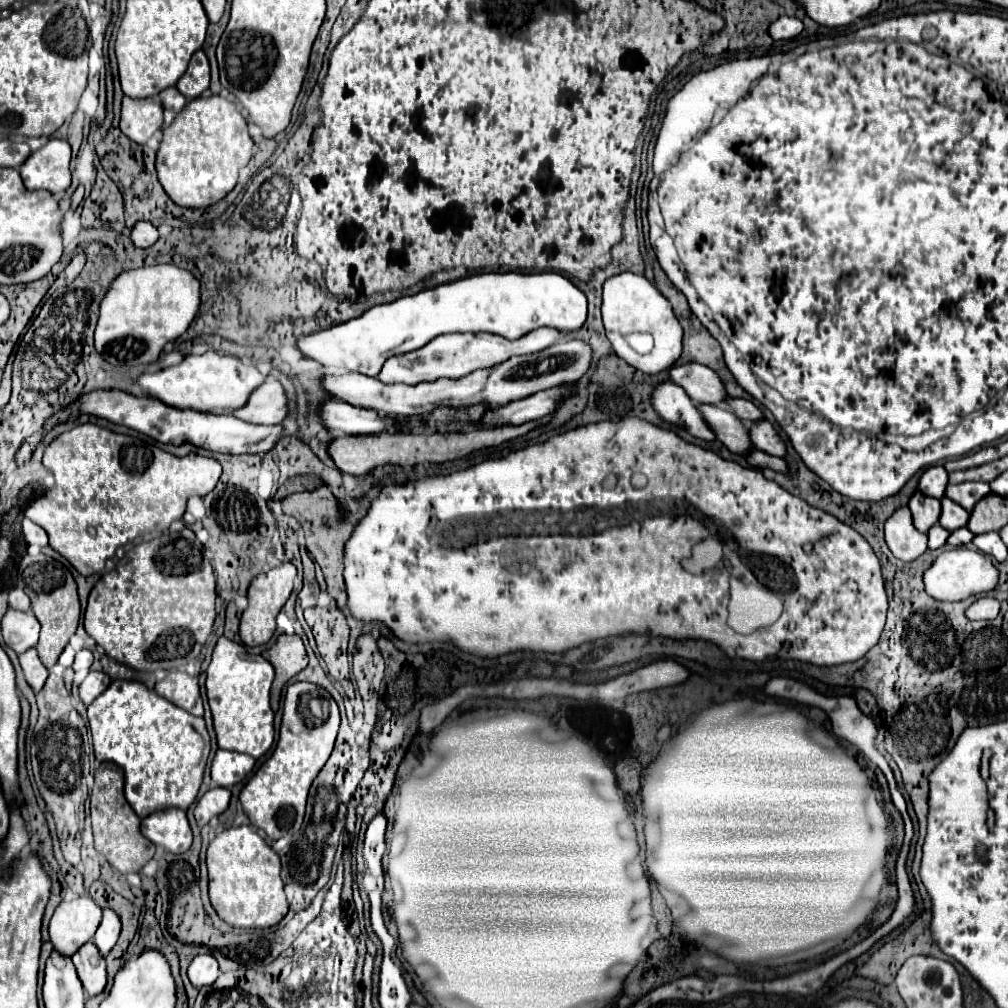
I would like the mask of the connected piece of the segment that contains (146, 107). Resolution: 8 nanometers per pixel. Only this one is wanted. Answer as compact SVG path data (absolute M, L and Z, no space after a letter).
M123 97L121 109L121 131L135 143L147 143L157 129L163 125L163 107L155 97L133 99Z

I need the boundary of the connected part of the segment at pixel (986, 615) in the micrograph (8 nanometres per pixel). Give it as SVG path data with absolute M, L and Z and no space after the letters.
M981 597L977 599L969 609L967 617L969 619L995 619L999 615L999 601L993 597Z

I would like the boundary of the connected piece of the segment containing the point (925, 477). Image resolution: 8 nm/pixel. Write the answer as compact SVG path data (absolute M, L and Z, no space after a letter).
M933 465L933 467L929 467L929 469L921 475L917 489L919 489L921 493L929 495L929 497L941 499L943 493L945 493L947 483L949 483L949 481L947 481L947 471L945 471L945 467L943 467L943 465Z

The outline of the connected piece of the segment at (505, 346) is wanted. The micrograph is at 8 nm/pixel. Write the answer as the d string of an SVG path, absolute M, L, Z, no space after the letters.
M541 327L537 331L531 331L529 335L523 335L517 341L509 341L505 337L499 335L491 335L491 333L453 333L453 335L439 335L437 339L433 339L431 343L427 343L421 349L409 351L409 353L401 353L395 357L389 357L381 369L381 373L377 375L377 379L381 383L405 383L405 385L417 385L423 381L437 381L441 377L447 379L459 379L465 377L477 369L485 369L485 367L493 367L501 361L507 361L513 355L527 355L527 353L537 353L543 351L551 345L555 345L559 339L567 337L567 333L551 329L551 327Z

